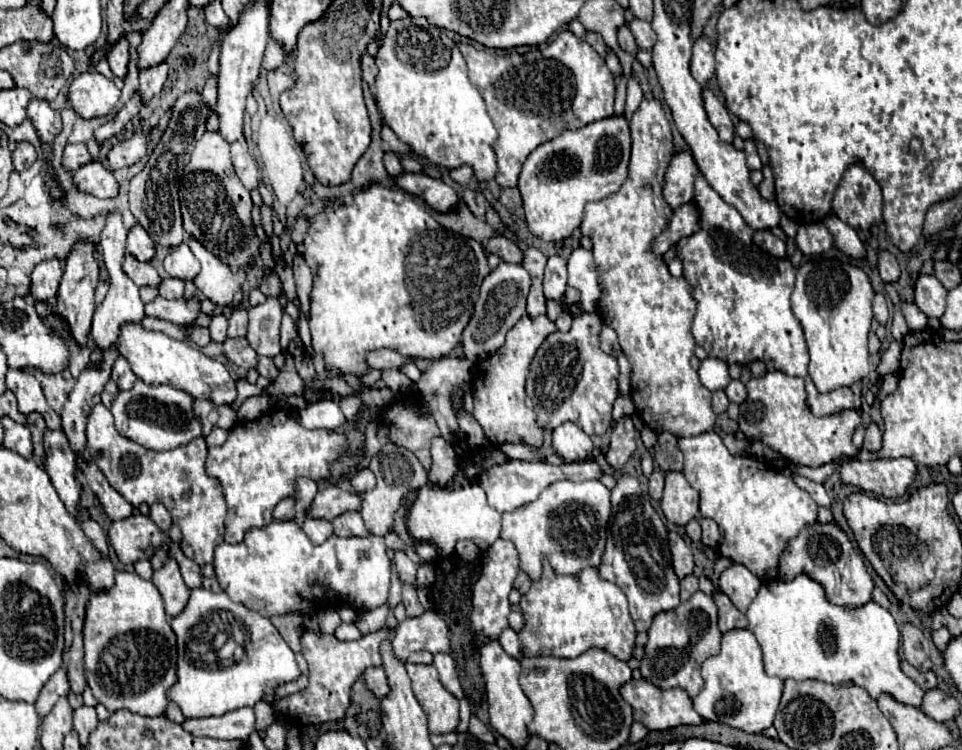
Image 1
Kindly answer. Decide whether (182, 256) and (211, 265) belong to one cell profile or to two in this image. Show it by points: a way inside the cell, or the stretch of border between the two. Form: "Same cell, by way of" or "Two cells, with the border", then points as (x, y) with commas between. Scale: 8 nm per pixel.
Two cells, with the border (187, 241), (195, 258), (200, 262), (200, 272), (193, 278), (193, 281)

